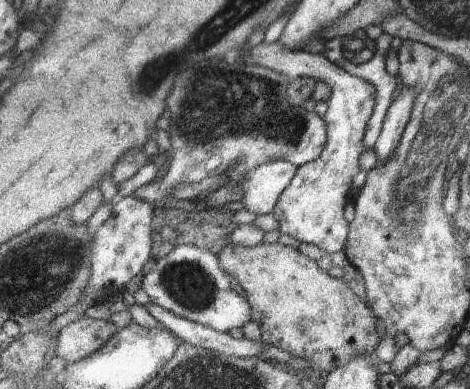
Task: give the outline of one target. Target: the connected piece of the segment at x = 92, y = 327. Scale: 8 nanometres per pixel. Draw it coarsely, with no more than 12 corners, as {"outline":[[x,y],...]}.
{"outline":[[83,316],[61,329],[55,354],[69,364],[116,333],[110,319]]}

